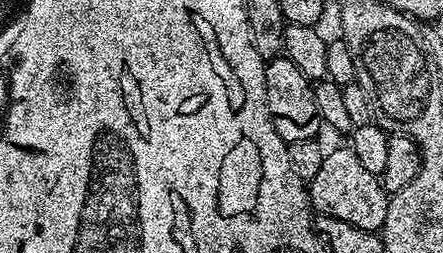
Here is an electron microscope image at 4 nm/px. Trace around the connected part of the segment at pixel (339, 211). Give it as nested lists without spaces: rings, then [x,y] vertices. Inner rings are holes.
[[[349,147],[335,149],[332,153],[330,150],[309,183],[309,204],[316,214],[341,219],[341,223],[349,223],[370,233],[382,230],[388,200],[389,194],[383,190],[380,178],[365,171]]]

